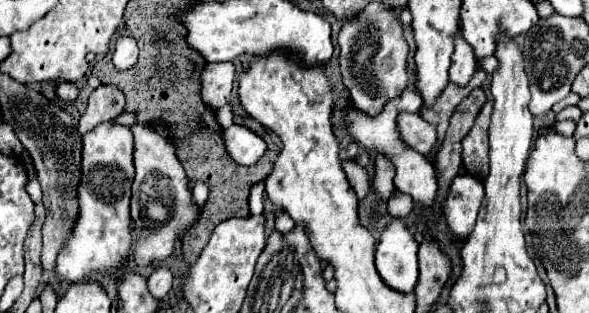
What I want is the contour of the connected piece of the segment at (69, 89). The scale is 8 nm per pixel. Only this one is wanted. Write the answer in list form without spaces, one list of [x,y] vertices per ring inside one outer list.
[[[58,83],[56,95],[62,101],[74,101],[78,97],[78,87],[74,83]]]

